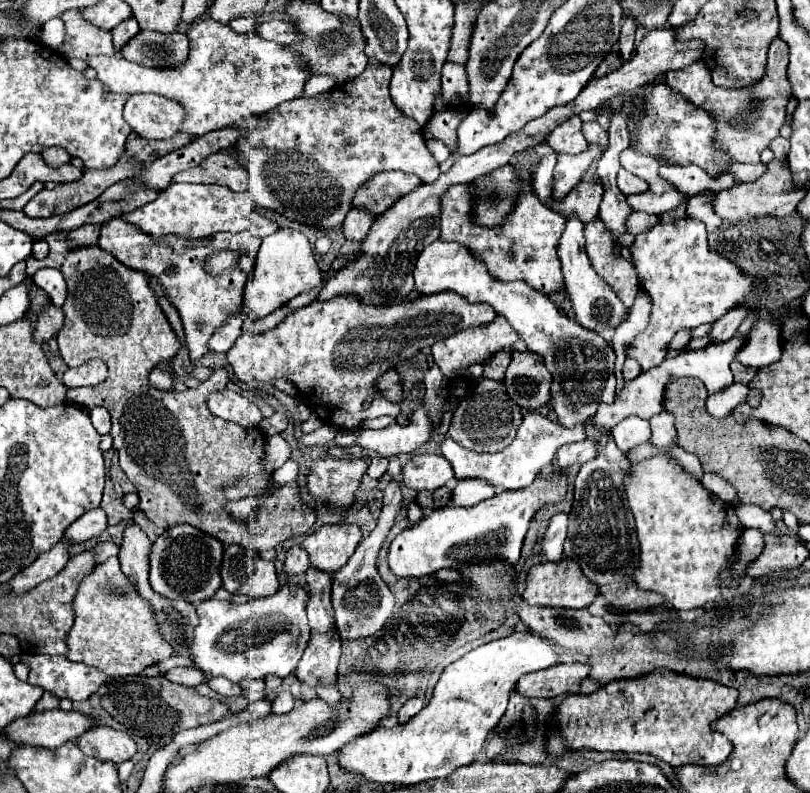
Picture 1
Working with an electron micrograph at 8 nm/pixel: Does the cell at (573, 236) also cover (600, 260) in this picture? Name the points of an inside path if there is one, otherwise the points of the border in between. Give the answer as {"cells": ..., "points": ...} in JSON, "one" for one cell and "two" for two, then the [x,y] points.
{"cells":"two","points":[[585,223],[584,247],[592,269],[599,274],[600,279],[603,279],[604,283],[608,284],[609,288],[612,288],[612,291],[617,296]]}

